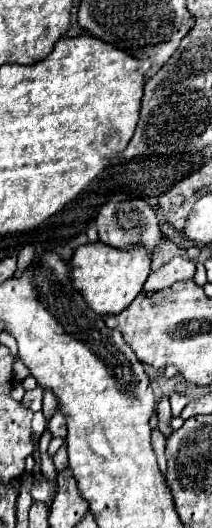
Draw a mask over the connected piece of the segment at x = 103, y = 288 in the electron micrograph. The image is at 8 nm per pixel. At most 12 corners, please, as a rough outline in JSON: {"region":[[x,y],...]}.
{"region":[[80,245],[70,281],[98,315],[142,291],[150,253]]}

